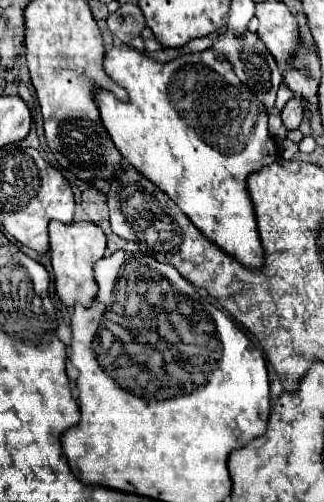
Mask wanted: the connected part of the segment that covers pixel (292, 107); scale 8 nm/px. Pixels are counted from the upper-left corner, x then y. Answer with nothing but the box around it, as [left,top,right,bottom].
[282,97,304,129]

